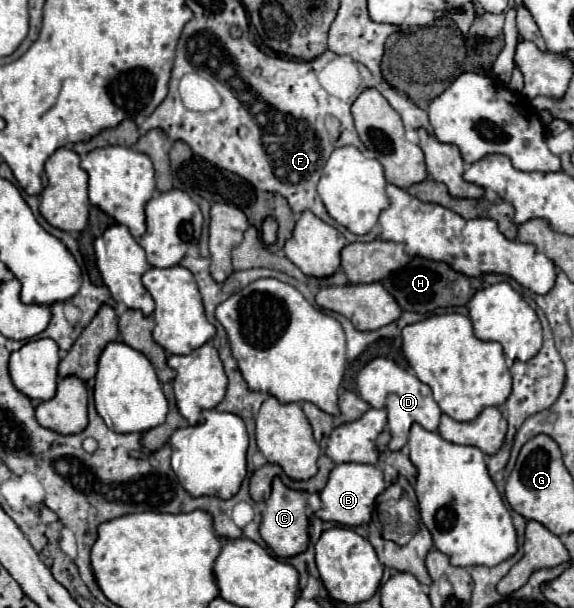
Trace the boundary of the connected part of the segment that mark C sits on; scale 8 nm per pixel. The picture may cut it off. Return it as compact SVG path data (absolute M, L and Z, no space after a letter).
M275 477L271 497L257 503L262 516L261 529L259 529L261 537L271 547L271 551L277 557L281 557L281 559L299 555L309 545L309 533L307 533L309 517L307 517L307 511L305 511L307 509L307 497L309 497L309 493L305 493L305 491L293 491L293 489L285 487L279 477Z

